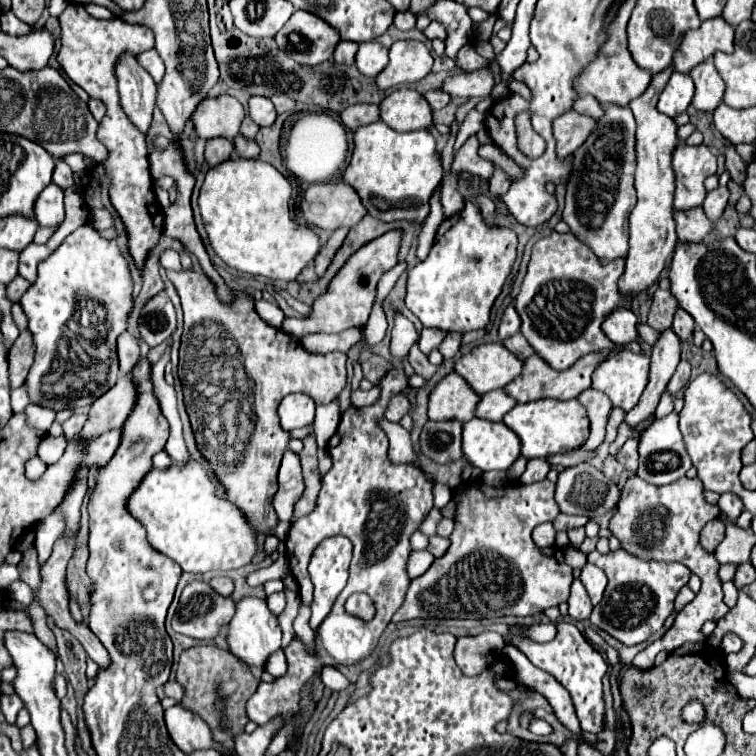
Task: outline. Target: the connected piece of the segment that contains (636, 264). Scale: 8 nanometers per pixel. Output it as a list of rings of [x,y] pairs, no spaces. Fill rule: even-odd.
[[[672,66],[666,72],[660,72],[652,78],[650,88],[638,96],[630,104],[634,118],[636,118],[636,192],[638,192],[638,204],[630,214],[630,250],[626,256],[624,274],[618,280],[618,288],[622,296],[636,298],[638,294],[646,292],[650,286],[654,286],[666,268],[666,262],[672,258],[674,246],[676,246],[676,232],[674,232],[674,168],[672,168],[672,152],[678,144],[678,126],[672,118],[660,114],[656,110],[658,96],[662,94],[662,88],[666,86],[666,80],[672,74]]]

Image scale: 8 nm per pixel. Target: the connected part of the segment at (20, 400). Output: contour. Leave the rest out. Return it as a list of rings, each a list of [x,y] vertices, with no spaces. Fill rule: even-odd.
[[[26,384],[12,390],[12,412],[14,414],[22,412],[28,404],[30,404],[30,396],[28,396],[28,390],[26,390]]]

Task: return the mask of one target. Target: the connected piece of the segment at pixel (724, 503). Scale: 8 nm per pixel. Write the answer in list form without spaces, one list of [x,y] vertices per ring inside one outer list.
[[[730,492],[720,494],[718,508],[720,508],[722,512],[726,512],[726,514],[728,514],[728,520],[736,520],[736,518],[740,516],[740,512],[744,510],[742,500],[740,500],[736,494],[730,494]]]

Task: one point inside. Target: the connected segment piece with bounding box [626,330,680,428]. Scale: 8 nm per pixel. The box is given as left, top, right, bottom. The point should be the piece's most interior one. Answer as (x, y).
(666, 354)

